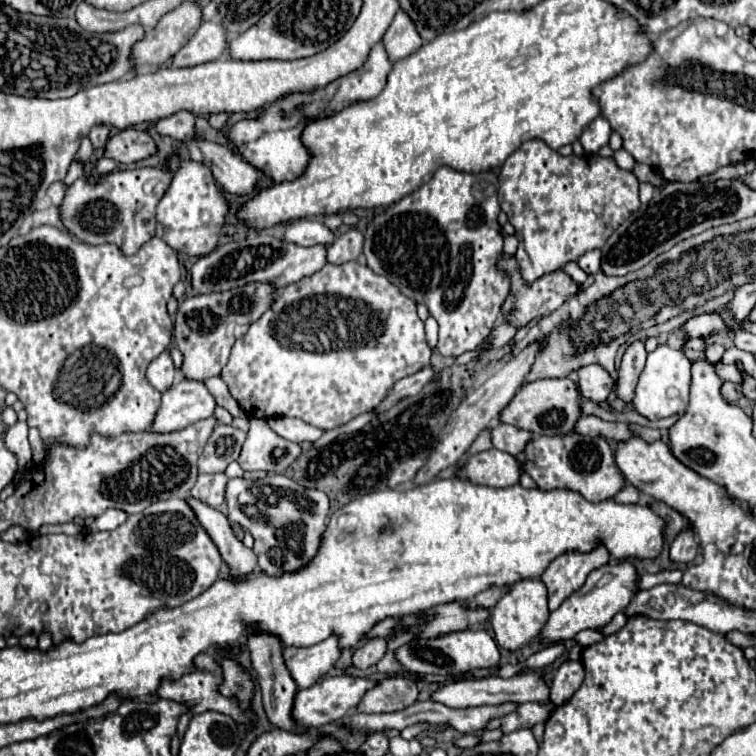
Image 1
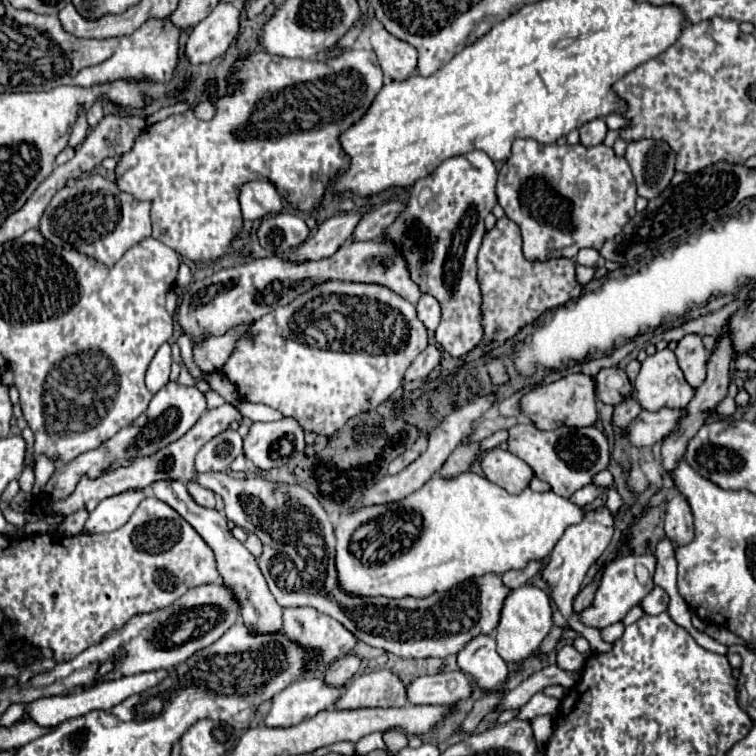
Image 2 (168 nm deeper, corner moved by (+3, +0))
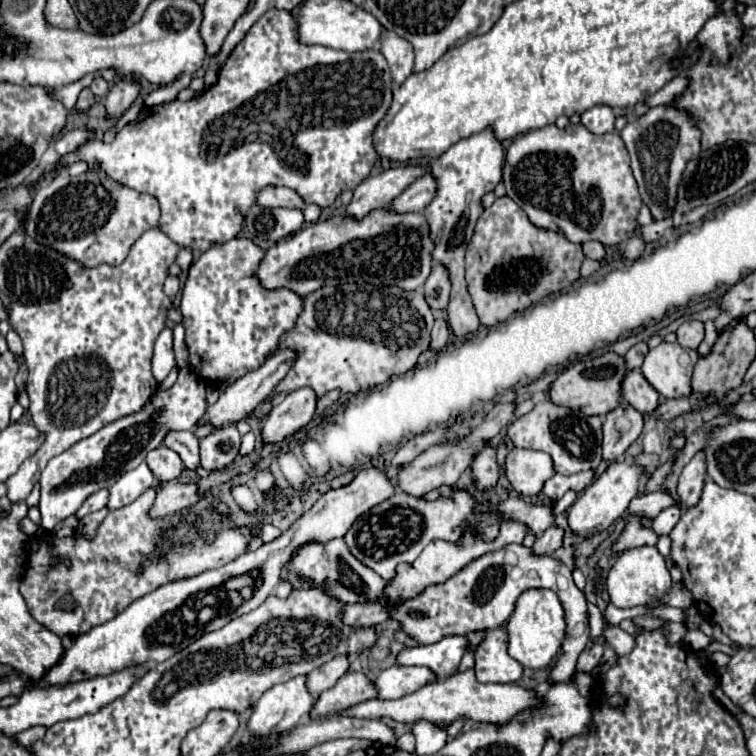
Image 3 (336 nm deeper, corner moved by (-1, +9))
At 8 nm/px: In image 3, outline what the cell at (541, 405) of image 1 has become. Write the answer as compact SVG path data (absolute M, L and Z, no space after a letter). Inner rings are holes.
M606 352L602 356L590 358L586 356L582 362L576 362L574 366L568 366L558 380L550 386L550 398L552 402L572 408L572 410L580 410L584 414L608 414L610 410L614 410L616 406L620 406L622 402L622 380L628 374L628 366L624 356L616 354L616 352Z

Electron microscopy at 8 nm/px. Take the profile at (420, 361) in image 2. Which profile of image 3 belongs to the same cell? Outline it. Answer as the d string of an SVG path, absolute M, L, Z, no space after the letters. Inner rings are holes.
M438 318L434 328L432 328L432 342L430 342L430 348L434 350L442 350L448 342L448 336L450 336L450 328L448 328L448 322Z

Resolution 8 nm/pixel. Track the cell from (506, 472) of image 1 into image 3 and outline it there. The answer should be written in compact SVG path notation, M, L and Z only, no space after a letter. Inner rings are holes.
M512 448L506 458L506 476L512 488L522 496L536 496L544 482L556 474L550 454L540 450Z

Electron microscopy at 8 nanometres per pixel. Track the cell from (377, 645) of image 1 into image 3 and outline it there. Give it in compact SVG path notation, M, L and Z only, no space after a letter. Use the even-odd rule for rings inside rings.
M336 656L334 660L326 662L324 666L312 670L310 674L306 674L306 686L308 686L308 692L312 696L318 696L320 692L332 688L336 684L338 678L342 678L346 672L348 672L348 658L346 656Z

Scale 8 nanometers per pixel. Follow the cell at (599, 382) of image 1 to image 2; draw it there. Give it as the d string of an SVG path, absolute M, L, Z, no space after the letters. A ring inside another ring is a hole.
M618 367L600 369L594 379L596 379L596 399L600 403L618 405L632 393L632 385L630 385L626 373Z

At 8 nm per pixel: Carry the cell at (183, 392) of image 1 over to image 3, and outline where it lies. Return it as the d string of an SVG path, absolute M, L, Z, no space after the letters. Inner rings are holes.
M180 368L176 384L168 390L158 390L140 412L100 428L96 434L54 456L40 474L40 514L44 528L52 530L58 522L74 514L90 494L98 492L100 488L108 488L112 482L116 482L116 478L120 478L120 474L134 470L150 450L162 444L166 432L194 430L204 412L206 382L188 368Z

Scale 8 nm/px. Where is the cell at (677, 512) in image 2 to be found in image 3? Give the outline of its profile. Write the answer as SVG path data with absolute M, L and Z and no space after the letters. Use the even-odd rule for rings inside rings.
M700 450L680 474L678 494L680 494L682 508L690 508L700 500L704 480L706 480L706 462L704 462L704 450Z

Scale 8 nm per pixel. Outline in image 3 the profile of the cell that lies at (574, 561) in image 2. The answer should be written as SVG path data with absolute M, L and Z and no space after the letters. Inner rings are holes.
M624 460L612 462L572 504L568 512L570 528L580 536L590 536L600 530L606 530L612 522L622 518L630 500L638 494L638 484L640 484L642 474L644 474L644 468L638 464L628 464Z

